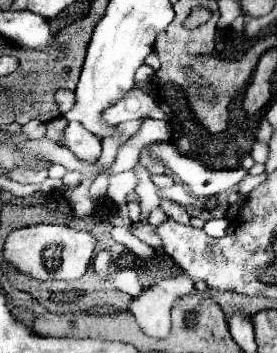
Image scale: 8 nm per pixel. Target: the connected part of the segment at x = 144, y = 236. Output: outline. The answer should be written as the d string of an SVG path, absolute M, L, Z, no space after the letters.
M145 225L138 229L132 229L131 233L153 248L163 251L162 240L155 234L154 229L153 225Z

